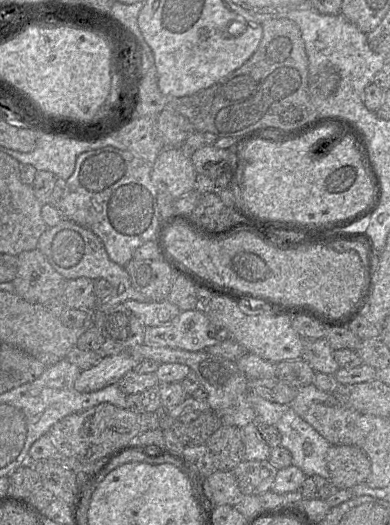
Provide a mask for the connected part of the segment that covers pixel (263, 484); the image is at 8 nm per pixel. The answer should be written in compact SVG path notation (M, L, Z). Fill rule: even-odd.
M243 460L232 471L242 495L260 495L270 490L278 472L269 460Z

